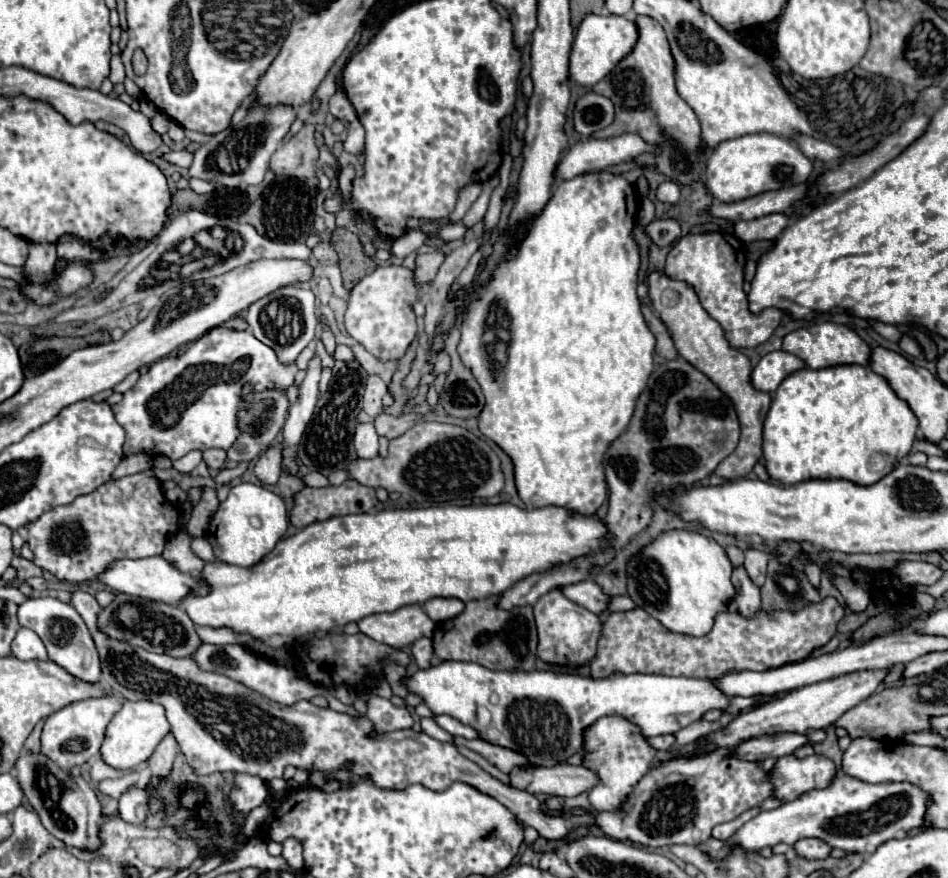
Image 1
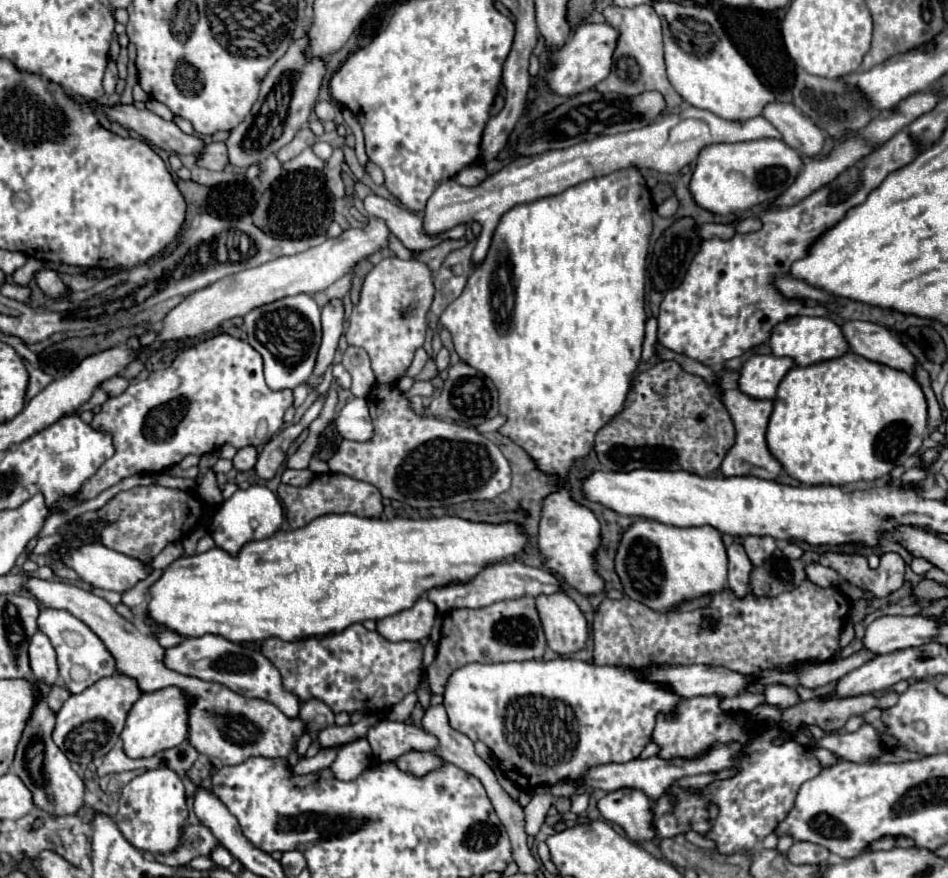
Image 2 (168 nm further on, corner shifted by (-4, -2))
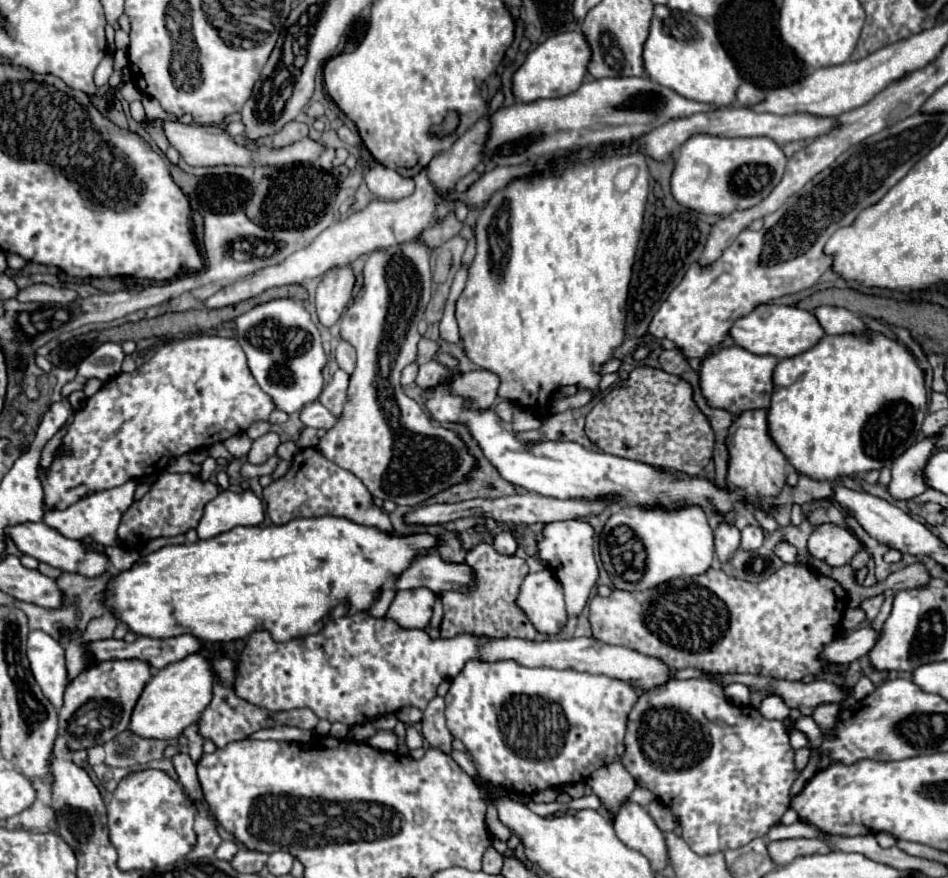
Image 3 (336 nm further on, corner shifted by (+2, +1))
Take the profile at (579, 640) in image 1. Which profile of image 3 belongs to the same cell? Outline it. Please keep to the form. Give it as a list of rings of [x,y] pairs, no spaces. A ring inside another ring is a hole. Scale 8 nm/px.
[[[549,569],[525,577],[517,605],[527,613],[539,633],[557,635],[567,625],[563,587]]]

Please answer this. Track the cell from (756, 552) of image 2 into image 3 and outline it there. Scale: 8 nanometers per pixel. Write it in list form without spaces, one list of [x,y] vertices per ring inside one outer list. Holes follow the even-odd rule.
[[[745,527],[741,531],[741,549],[755,551],[763,545],[763,539],[765,539],[765,533],[761,527]]]

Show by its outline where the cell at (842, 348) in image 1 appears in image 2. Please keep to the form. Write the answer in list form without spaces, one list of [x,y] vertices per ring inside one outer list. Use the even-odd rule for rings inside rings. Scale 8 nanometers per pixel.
[[[795,316],[795,318],[787,318],[787,322],[779,322],[779,326],[771,328],[767,344],[773,356],[787,356],[797,366],[809,366],[823,360],[839,358],[849,350],[849,344],[845,342],[841,328],[833,320],[819,316]]]

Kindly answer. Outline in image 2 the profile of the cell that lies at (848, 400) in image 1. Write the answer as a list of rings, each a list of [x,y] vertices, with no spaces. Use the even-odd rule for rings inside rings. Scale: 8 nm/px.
[[[847,352],[839,358],[831,358],[831,360],[825,360],[825,362],[817,362],[817,364],[811,364],[811,366],[793,366],[785,378],[781,380],[779,388],[777,388],[777,398],[775,398],[775,408],[773,408],[773,414],[771,414],[771,420],[769,420],[769,428],[767,428],[767,444],[769,444],[769,450],[771,454],[783,464],[785,472],[793,478],[797,478],[799,482],[811,486],[811,484],[829,484],[829,486],[845,486],[845,484],[853,484],[853,482],[871,482],[875,478],[883,478],[883,476],[889,476],[889,472],[895,468],[895,466],[901,466],[905,464],[907,458],[911,458],[923,444],[923,438],[927,434],[927,400],[925,400],[925,394],[919,386],[919,382],[913,378],[913,374],[907,374],[903,370],[895,370],[895,368],[889,368],[889,366],[883,366],[879,362],[871,362],[855,352]]]

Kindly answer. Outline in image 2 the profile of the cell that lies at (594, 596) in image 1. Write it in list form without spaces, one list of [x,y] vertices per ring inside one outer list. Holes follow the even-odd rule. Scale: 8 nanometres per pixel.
[[[505,560],[505,562],[485,566],[475,578],[471,578],[471,582],[455,582],[451,586],[441,586],[439,590],[431,588],[431,590],[427,590],[425,596],[437,606],[437,610],[441,614],[445,614],[455,608],[483,608],[483,606],[489,606],[491,602],[499,602],[499,600],[507,600],[507,598],[521,598],[521,596],[535,598],[539,594],[553,594],[557,590],[561,590],[559,582],[555,580],[555,576],[549,570],[529,568],[521,562]]]

